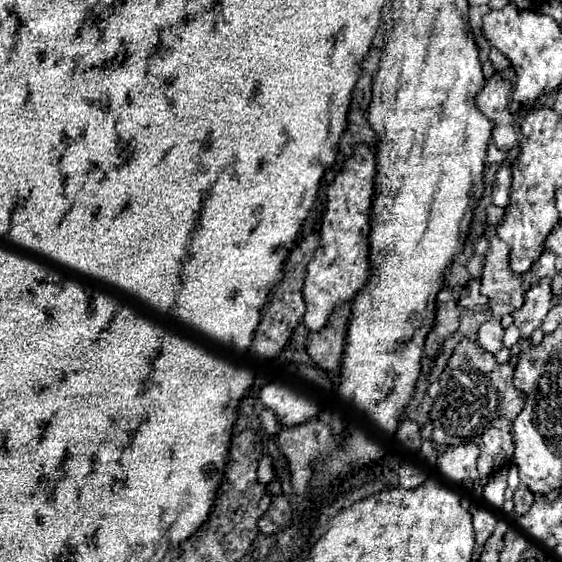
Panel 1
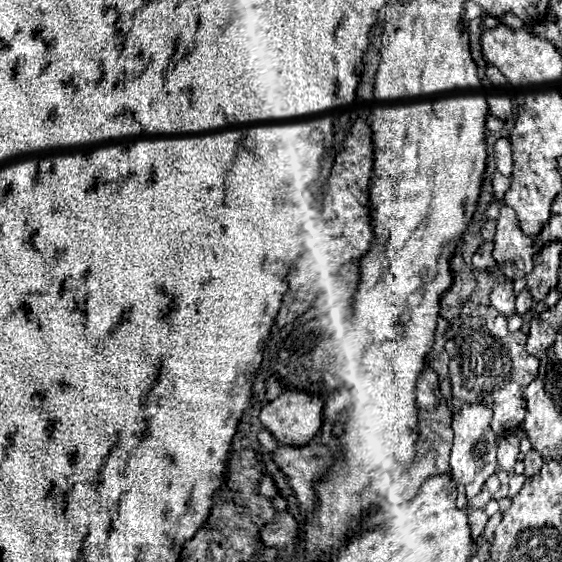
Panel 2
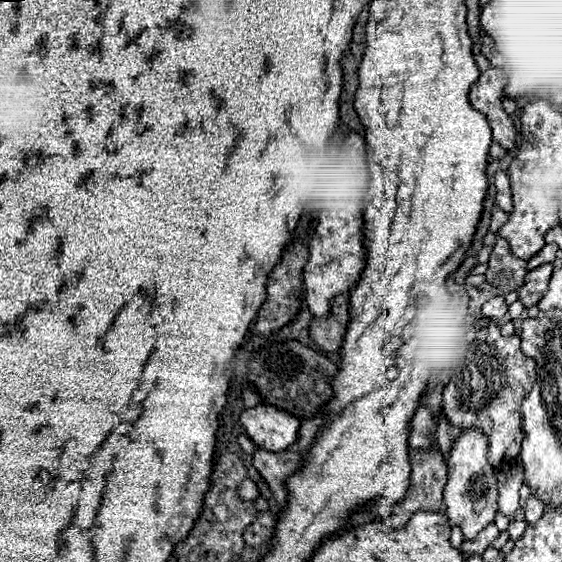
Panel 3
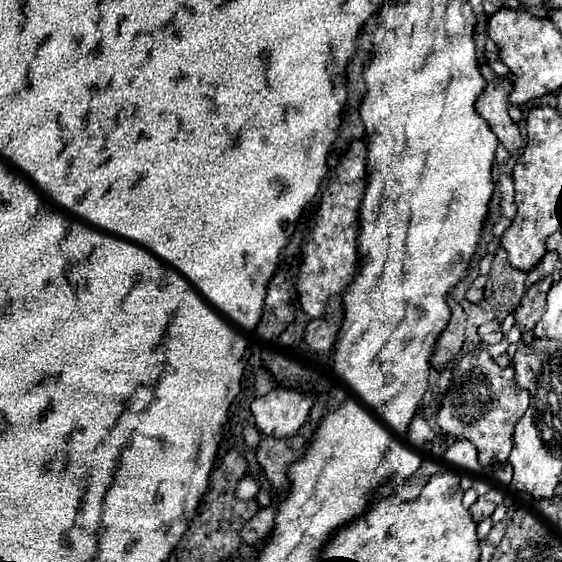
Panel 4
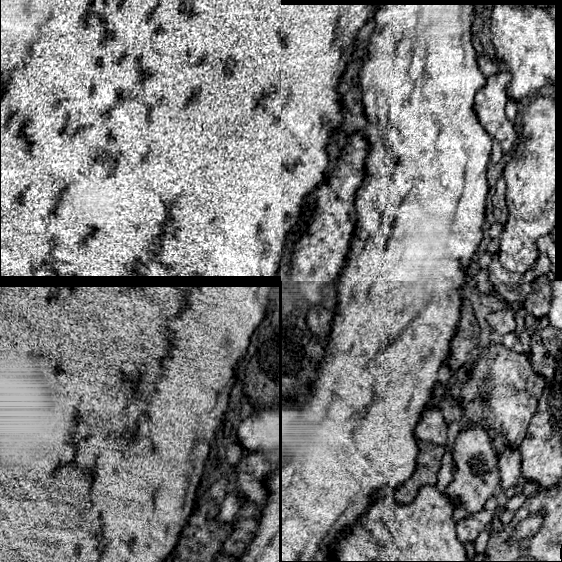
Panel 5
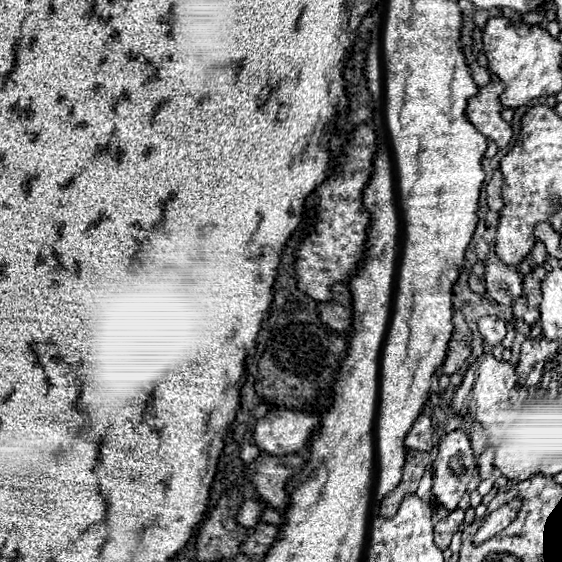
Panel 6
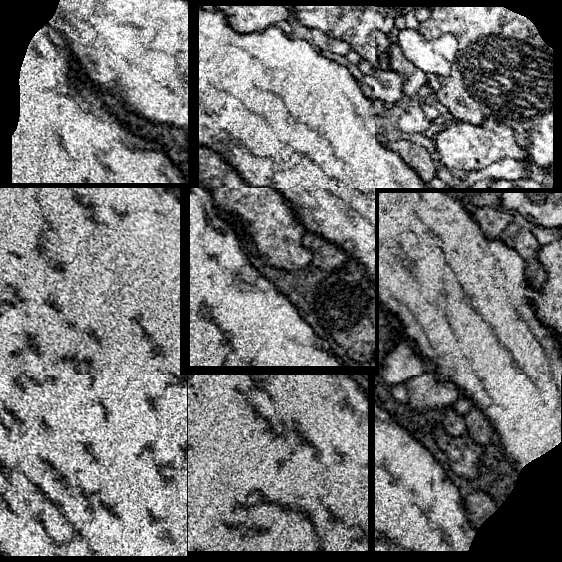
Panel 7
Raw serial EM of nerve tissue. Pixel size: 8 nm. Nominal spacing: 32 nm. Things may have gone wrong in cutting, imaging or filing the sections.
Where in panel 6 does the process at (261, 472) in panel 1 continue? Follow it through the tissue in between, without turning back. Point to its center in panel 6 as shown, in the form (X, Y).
(249, 514)

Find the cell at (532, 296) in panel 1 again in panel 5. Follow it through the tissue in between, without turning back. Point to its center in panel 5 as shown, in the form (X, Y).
(538, 306)

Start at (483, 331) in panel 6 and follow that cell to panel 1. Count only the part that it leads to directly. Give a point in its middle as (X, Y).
(490, 335)

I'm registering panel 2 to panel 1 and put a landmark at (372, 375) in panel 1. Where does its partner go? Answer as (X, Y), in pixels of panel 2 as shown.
(389, 316)

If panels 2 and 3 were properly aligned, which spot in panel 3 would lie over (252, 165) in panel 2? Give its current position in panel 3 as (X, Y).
(240, 174)

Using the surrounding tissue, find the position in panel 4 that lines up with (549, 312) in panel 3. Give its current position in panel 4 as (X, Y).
(546, 339)

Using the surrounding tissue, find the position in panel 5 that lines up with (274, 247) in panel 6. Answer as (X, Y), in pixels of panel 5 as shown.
(278, 238)

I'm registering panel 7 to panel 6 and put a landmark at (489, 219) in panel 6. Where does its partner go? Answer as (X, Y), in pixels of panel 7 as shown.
(350, 60)

